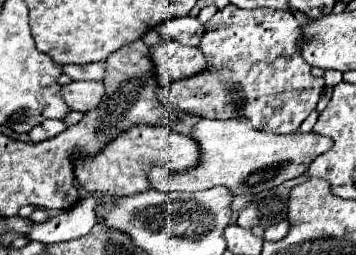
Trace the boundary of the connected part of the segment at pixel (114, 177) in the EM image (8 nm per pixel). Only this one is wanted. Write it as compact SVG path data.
M131 126L119 132L101 152L87 156L79 154L75 158L75 178L77 182L93 194L103 196L129 196L143 190L147 186L147 170L155 164L169 166L173 170L189 170L199 162L199 146L189 136L181 136L165 126Z

